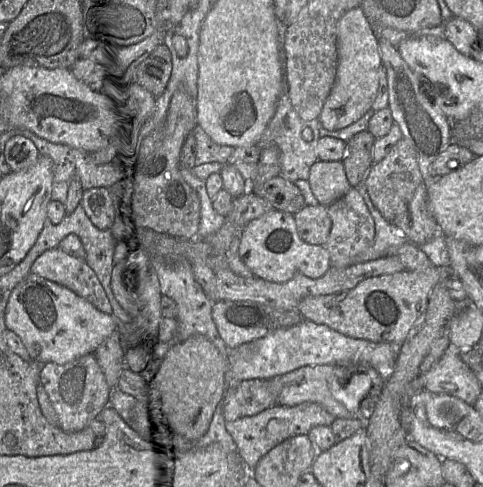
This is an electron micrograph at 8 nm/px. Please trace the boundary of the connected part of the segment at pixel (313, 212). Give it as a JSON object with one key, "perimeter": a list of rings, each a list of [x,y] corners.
{"perimeter":[[[305,205],[294,214],[299,237],[308,244],[325,246],[331,229],[327,206]]]}

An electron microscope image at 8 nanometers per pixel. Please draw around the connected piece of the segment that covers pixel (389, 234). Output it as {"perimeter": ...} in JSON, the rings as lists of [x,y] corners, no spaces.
{"perimeter":[[[363,183],[355,187],[363,198],[375,225],[375,237],[372,247],[354,258],[354,264],[378,259],[384,255],[395,253],[408,242],[399,228],[389,223],[374,207]]]}

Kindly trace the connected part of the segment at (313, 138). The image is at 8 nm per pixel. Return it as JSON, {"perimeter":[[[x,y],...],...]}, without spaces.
{"perimeter":[[[381,63],[381,66],[379,68],[378,90],[377,90],[376,97],[372,103],[371,109],[369,109],[357,121],[346,126],[345,128],[342,128],[339,130],[328,130],[322,126],[322,124],[320,123],[319,117],[316,119],[310,120],[310,121],[305,121],[305,120],[301,119],[301,117],[297,114],[297,112],[294,110],[294,108],[292,106],[289,96],[288,96],[288,86],[287,86],[287,81],[286,81],[286,76],[285,76],[285,80],[283,80],[282,94],[277,101],[275,115],[269,122],[269,125],[268,125],[266,131],[264,132],[258,145],[261,148],[264,146],[275,145],[279,149],[279,151],[280,151],[280,168],[281,168],[280,175],[282,177],[286,178],[287,180],[289,180],[291,182],[296,182],[297,180],[308,180],[309,173],[310,173],[310,167],[318,160],[318,156],[316,154],[316,146],[317,146],[317,142],[320,137],[330,136],[330,137],[339,138],[345,142],[348,142],[356,133],[367,130],[368,122],[371,119],[371,117],[373,116],[375,111],[386,108],[386,107],[388,107],[388,105],[389,105],[389,98],[388,98],[388,86],[387,86],[387,73],[386,73],[386,68]]]}

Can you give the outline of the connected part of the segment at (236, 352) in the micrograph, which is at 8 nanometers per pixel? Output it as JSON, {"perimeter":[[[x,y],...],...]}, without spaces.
{"perimeter":[[[302,320],[295,326],[277,329],[264,337],[228,349],[227,386],[250,379],[271,379],[306,366],[324,364],[354,365],[375,369],[383,380],[394,371],[401,344],[356,339],[345,336],[326,325]]]}

